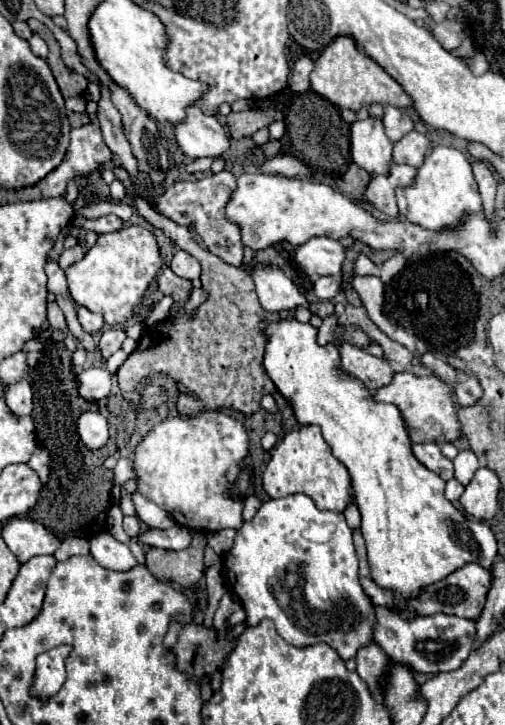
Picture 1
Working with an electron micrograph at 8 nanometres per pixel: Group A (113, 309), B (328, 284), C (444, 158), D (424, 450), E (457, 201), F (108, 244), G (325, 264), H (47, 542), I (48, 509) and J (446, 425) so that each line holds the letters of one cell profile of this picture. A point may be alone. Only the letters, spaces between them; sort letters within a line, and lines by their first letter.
A F
B
C E
D
G
H
I
J

